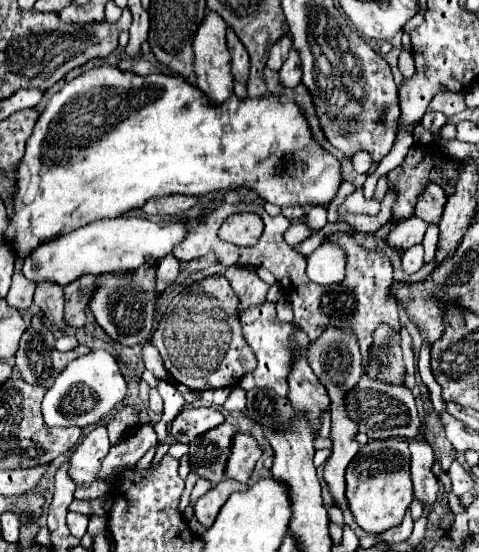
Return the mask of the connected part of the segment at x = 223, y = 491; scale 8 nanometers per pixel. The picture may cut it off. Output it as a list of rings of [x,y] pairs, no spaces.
[[[224,479],[220,481],[220,485],[214,485],[206,495],[202,495],[196,505],[194,505],[194,513],[198,517],[198,521],[204,527],[210,527],[220,511],[220,507],[226,503],[226,499],[230,497],[230,493],[234,491],[247,491],[247,484],[239,483],[233,479]]]

